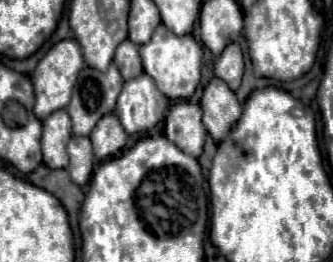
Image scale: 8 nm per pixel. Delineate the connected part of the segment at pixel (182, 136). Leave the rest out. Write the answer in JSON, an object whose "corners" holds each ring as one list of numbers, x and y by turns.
{"corners":[[181,101,175,103,165,119,165,135,185,153,199,157,205,143,205,127,201,123,201,105]]}

